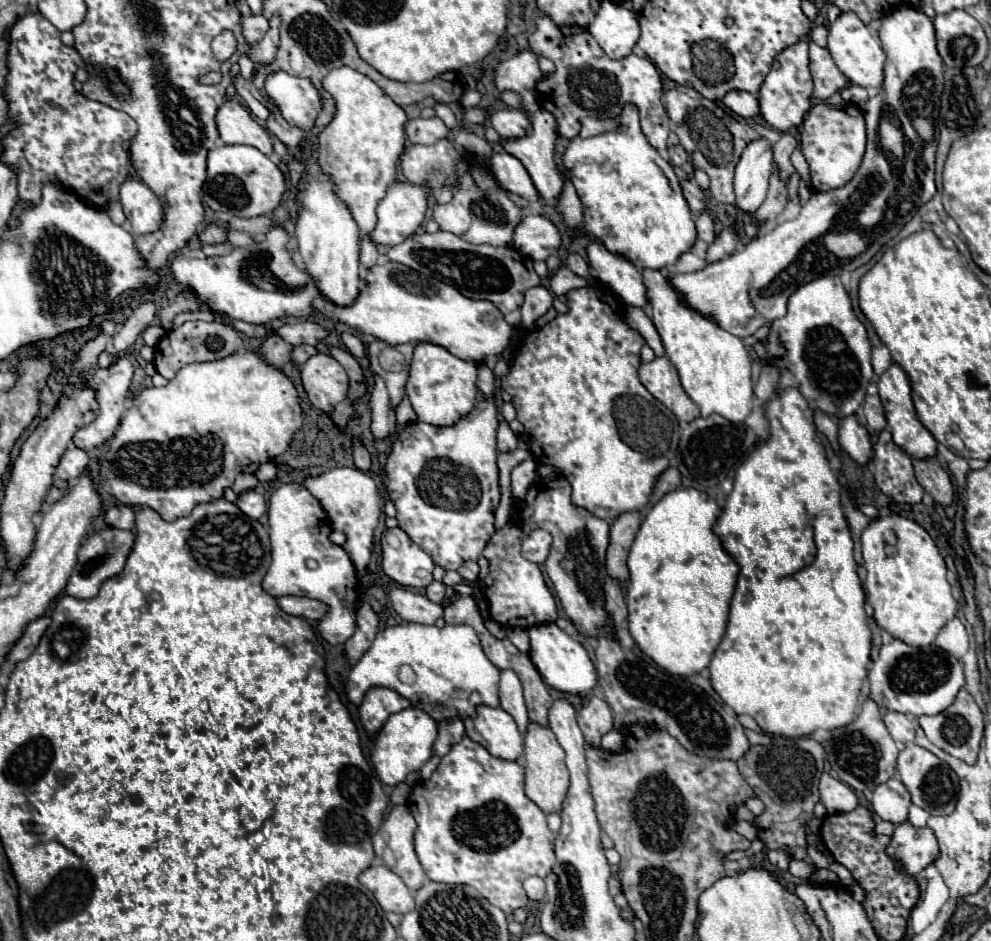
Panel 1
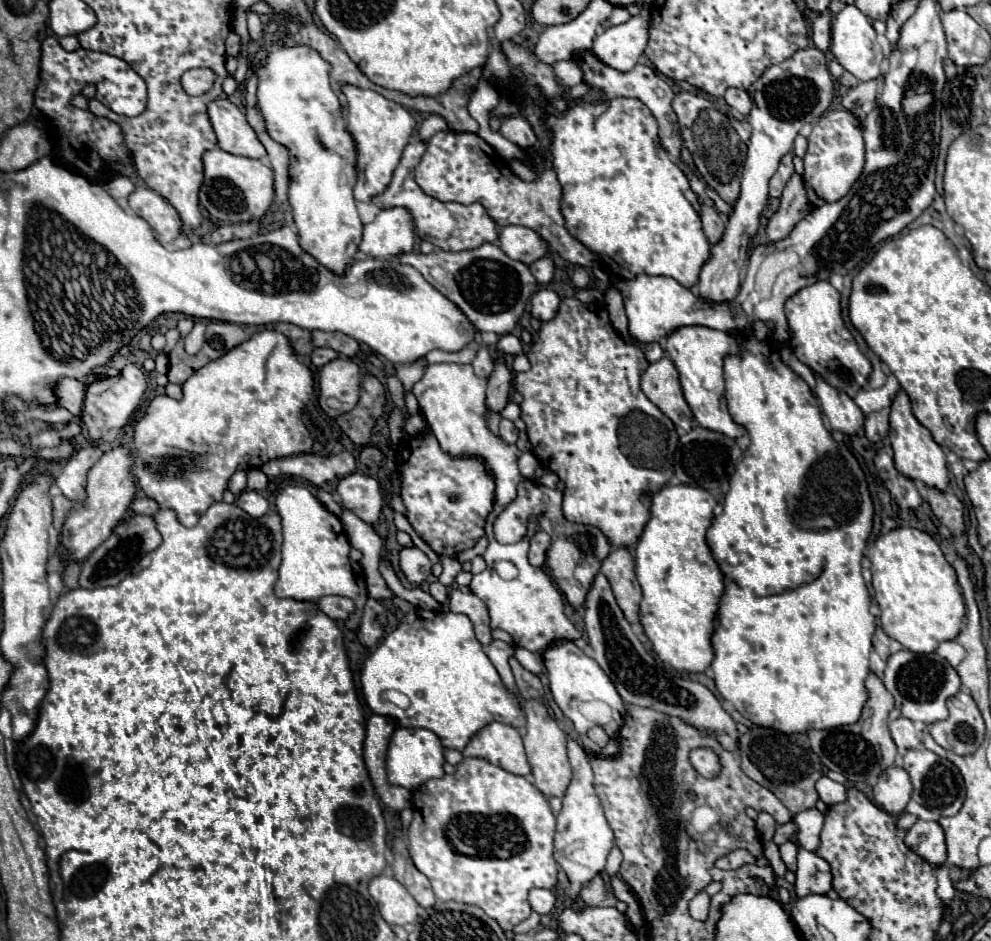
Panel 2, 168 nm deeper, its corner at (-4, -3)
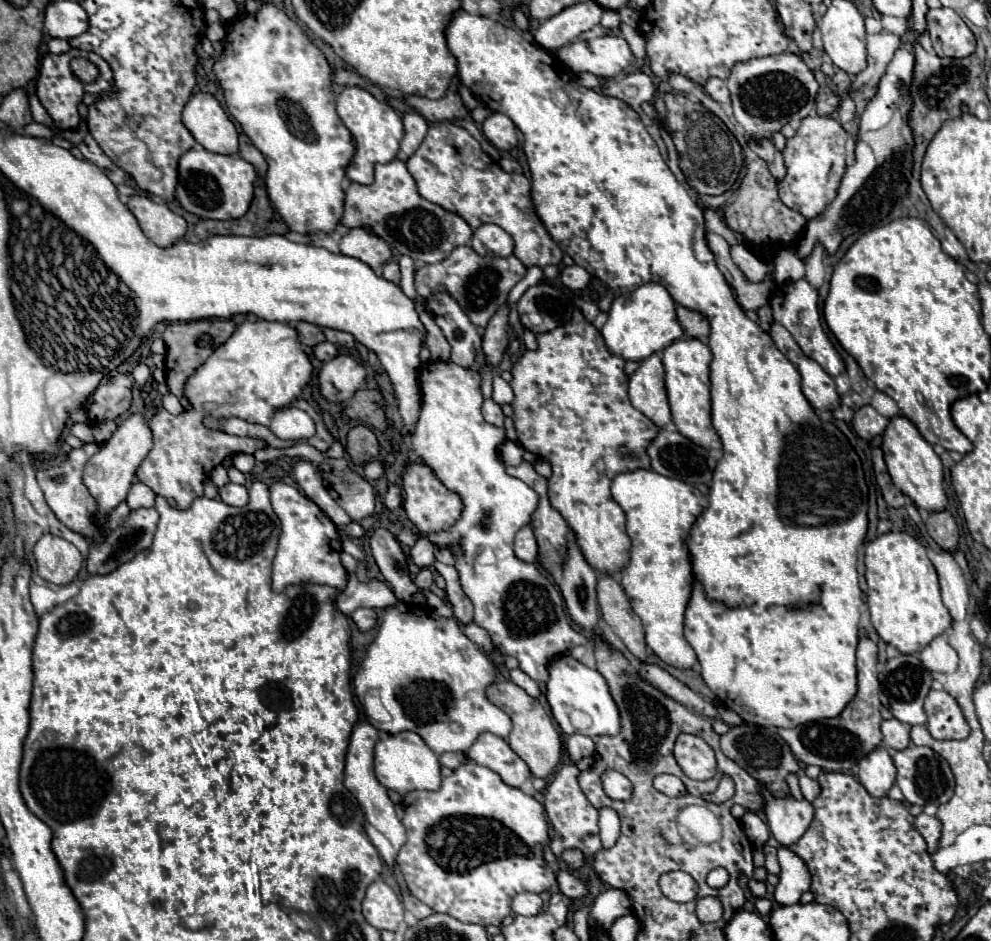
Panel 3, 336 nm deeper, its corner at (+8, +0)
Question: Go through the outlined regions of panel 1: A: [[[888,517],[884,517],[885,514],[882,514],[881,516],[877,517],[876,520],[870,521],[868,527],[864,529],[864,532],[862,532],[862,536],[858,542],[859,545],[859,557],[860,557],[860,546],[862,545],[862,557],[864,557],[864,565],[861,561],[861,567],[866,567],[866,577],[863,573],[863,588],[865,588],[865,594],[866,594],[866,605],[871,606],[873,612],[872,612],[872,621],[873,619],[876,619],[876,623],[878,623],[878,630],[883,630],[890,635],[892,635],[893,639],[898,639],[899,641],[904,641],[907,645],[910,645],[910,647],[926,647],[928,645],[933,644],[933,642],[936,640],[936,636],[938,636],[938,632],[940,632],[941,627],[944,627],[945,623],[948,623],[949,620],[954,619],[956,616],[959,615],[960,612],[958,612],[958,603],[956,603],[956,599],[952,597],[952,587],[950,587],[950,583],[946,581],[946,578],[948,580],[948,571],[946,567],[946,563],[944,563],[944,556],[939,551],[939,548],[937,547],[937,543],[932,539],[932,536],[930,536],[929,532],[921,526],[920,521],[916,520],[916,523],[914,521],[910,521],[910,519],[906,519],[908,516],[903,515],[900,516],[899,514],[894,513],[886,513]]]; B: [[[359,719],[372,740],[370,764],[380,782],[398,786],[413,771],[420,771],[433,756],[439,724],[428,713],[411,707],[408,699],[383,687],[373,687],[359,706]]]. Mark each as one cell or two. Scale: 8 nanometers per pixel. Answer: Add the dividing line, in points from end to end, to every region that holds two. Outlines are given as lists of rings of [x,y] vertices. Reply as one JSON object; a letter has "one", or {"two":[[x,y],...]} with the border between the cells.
{"A":"one","B":{"two":[[410,706],[394,712],[379,728],[372,741]]}}

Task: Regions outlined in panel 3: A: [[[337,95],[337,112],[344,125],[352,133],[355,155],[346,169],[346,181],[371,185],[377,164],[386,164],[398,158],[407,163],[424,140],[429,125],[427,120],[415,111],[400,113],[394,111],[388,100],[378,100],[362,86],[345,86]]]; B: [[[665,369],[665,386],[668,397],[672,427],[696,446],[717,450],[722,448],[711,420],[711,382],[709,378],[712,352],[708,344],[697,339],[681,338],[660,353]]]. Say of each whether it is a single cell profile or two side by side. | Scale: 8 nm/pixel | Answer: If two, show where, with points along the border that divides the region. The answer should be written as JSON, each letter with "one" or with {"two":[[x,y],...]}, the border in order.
{"A":{"two":[[400,113],[403,137],[398,145],[397,157]]},"B":"one"}

